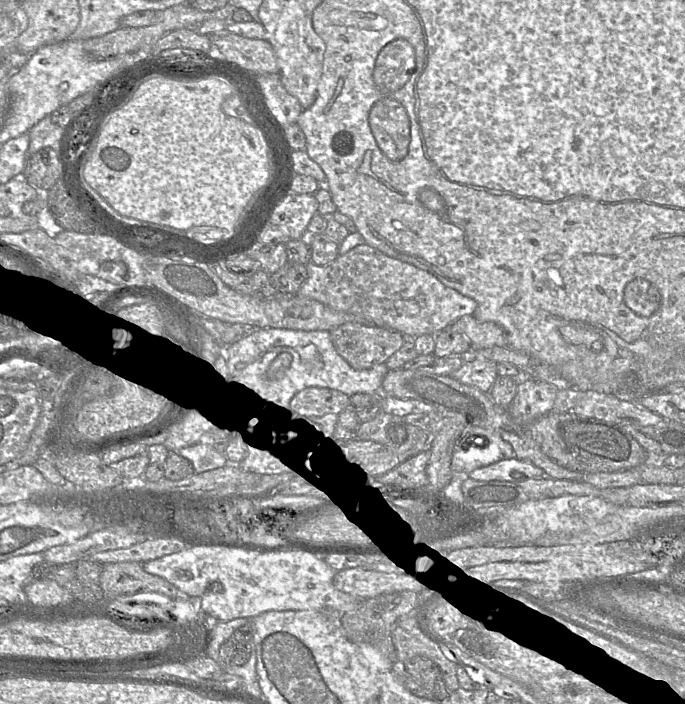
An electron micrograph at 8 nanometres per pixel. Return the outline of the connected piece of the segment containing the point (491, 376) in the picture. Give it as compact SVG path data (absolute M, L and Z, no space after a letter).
M491 360L466 361L451 377L457 381L475 387L489 394L498 378L497 363Z

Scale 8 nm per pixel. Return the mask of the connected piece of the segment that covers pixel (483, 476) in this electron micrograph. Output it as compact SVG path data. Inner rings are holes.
M517 458L501 460L494 464L477 468L468 474L476 481L523 481L526 479L540 479L546 477L545 472L530 462Z

